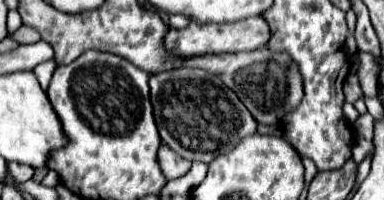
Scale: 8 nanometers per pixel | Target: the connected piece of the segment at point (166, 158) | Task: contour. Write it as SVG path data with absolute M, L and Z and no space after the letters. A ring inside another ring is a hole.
M162 145L158 157L160 157L162 171L166 173L168 179L178 179L178 177L186 175L186 173L190 171L190 167L192 167L192 163L190 163L188 159L178 157L178 155L176 155L170 147L166 147L166 145Z

